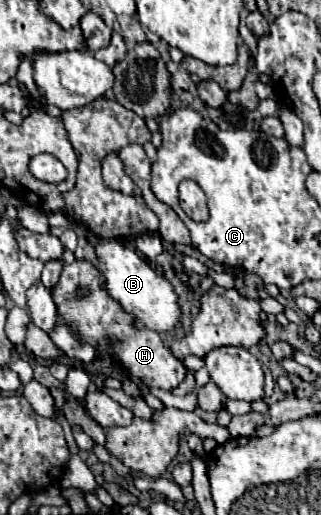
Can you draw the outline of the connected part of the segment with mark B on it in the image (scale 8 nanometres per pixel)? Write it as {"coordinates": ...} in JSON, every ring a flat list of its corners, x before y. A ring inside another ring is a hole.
{"coordinates":[[98,239,94,249,98,255,100,273,106,277,108,295,114,301,118,301,124,307,124,311,136,317,138,327,148,327,154,331,170,331,180,323,182,313,176,303,176,293,172,291,172,285,164,277,156,275,144,257,124,247,116,239]]}

